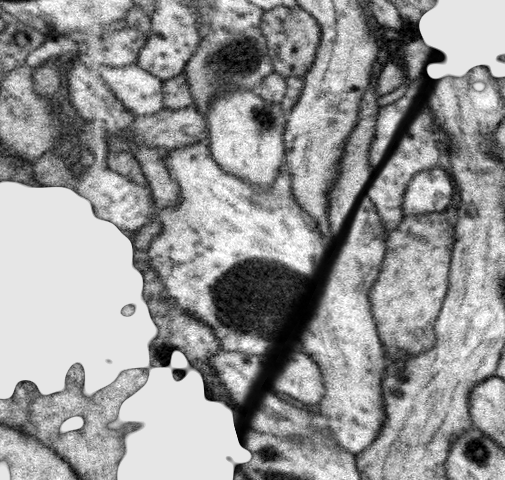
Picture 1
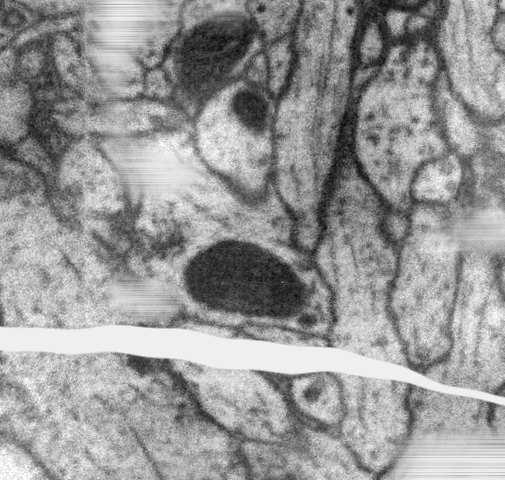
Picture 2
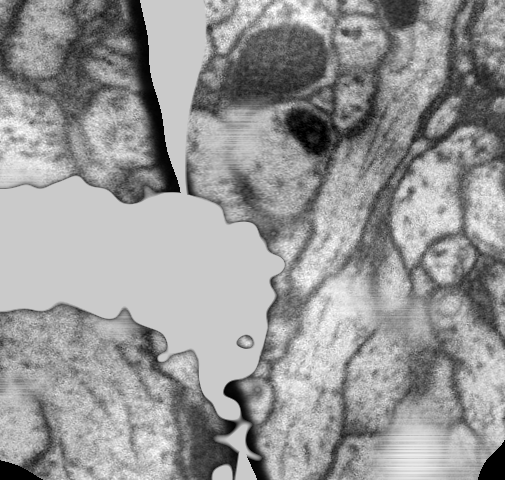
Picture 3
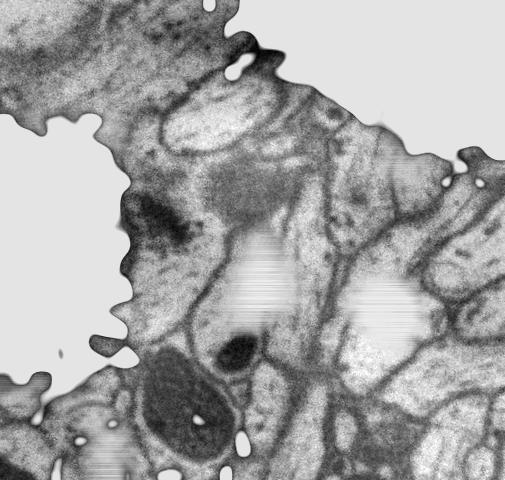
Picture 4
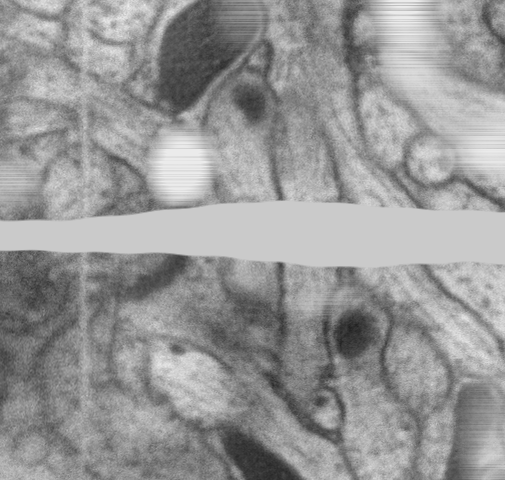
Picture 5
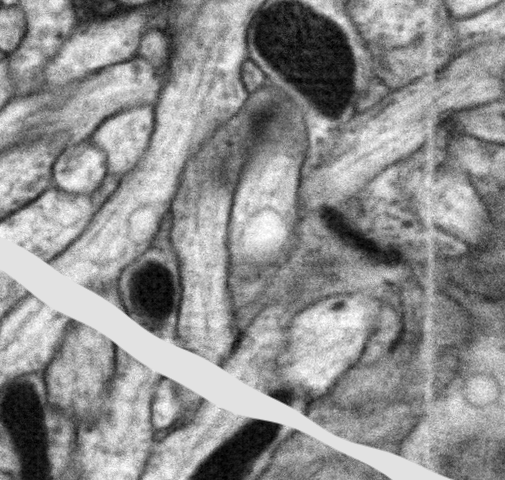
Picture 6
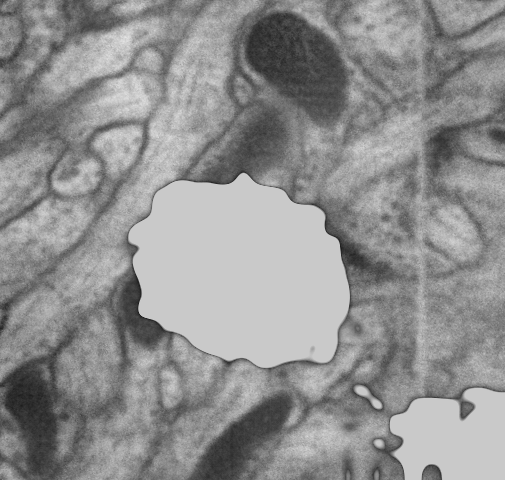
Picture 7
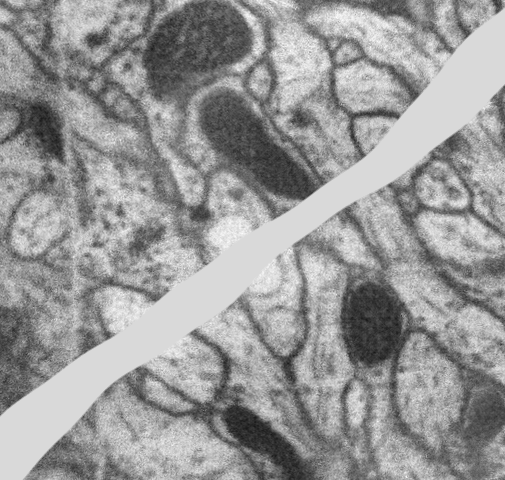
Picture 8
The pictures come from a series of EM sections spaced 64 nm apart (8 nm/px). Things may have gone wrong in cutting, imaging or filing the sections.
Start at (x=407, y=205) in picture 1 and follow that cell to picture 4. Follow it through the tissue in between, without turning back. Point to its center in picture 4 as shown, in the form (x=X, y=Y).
(x=427, y=316)

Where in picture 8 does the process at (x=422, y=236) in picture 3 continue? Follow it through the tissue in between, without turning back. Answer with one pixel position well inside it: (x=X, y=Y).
(x=375, y=134)

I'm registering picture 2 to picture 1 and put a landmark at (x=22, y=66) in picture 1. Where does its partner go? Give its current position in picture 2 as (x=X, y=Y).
(x=16, y=44)

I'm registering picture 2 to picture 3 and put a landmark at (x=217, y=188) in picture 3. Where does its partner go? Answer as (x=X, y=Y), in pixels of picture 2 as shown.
(x=210, y=192)

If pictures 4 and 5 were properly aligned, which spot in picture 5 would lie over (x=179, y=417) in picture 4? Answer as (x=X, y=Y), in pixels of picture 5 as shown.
(x=200, y=33)

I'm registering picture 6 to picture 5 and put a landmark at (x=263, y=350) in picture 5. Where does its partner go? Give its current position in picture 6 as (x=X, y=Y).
(x=246, y=307)

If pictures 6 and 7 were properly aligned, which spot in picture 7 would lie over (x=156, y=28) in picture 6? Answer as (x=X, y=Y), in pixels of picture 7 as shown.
(x=148, y=44)

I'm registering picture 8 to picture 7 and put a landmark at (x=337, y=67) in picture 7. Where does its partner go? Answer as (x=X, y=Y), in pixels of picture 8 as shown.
(x=150, y=48)

